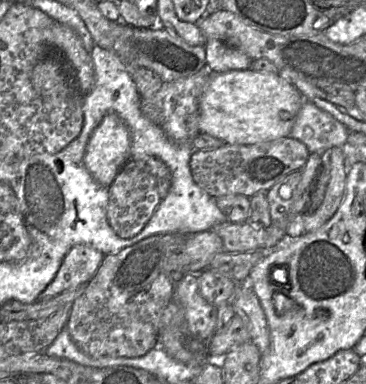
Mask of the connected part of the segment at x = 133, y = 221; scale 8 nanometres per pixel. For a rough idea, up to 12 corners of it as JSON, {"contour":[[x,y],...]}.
{"contour":[[159,158],[128,159],[108,187],[123,239],[148,223],[172,183]]}

